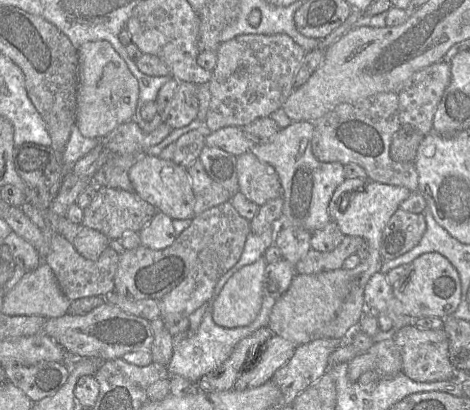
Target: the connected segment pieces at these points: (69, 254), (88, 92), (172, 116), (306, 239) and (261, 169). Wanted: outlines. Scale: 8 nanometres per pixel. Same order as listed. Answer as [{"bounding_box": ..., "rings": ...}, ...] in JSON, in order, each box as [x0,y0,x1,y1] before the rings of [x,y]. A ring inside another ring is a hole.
[{"bounding_box":[44,233,119,301],"rings":[[[54,233],[44,262],[52,269],[60,289],[70,301],[89,296],[106,297],[115,290],[114,277],[119,263],[119,254],[110,246],[97,260],[89,260],[83,257],[65,237]]]},{"bounding_box":[75,41,139,139],"rings":[[[108,41],[86,42],[77,50],[79,84],[75,124],[84,137],[102,139],[120,124],[134,119],[139,97],[138,80]]]},{"bounding_box":[161,81,199,129],"rings":[[[182,81],[167,107],[161,114],[162,122],[173,129],[187,126],[197,118],[199,101],[197,84]]]},{"bounding_box":[275,227,311,265],"rings":[[[278,227],[275,244],[282,257],[296,265],[311,249],[311,235],[311,232],[301,227]]]},{"bounding_box":[237,151,282,206],"rings":[[[247,151],[237,157],[239,191],[259,206],[282,195],[278,174],[269,164]]]}]

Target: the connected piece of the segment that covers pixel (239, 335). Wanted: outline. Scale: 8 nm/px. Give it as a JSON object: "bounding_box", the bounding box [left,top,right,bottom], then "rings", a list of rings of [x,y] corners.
{"bounding_box":[167,295,276,383],"rings":[[[264,295],[261,309],[256,318],[247,326],[235,328],[225,328],[217,325],[213,320],[212,311],[210,310],[208,301],[207,310],[203,315],[197,332],[185,342],[173,346],[173,355],[167,365],[167,370],[170,375],[182,376],[189,381],[196,383],[202,376],[217,369],[229,358],[236,345],[242,339],[252,334],[255,330],[268,325],[275,300],[276,299],[273,297]]]}

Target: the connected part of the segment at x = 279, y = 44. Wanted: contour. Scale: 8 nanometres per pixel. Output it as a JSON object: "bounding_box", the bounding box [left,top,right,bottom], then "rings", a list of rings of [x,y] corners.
{"bounding_box":[205,33,305,132],"rings":[[[282,33],[243,34],[221,42],[216,67],[208,82],[211,101],[205,120],[206,132],[227,126],[243,127],[281,108],[294,90],[294,77],[305,53],[291,37]]]}

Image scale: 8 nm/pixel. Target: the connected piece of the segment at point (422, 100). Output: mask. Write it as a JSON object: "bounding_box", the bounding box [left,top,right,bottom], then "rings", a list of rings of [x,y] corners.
{"bounding_box":[398,60,450,136],"rings":[[[445,60],[413,74],[398,92],[401,126],[410,125],[423,136],[434,132],[434,114],[450,79],[450,63]]]}

